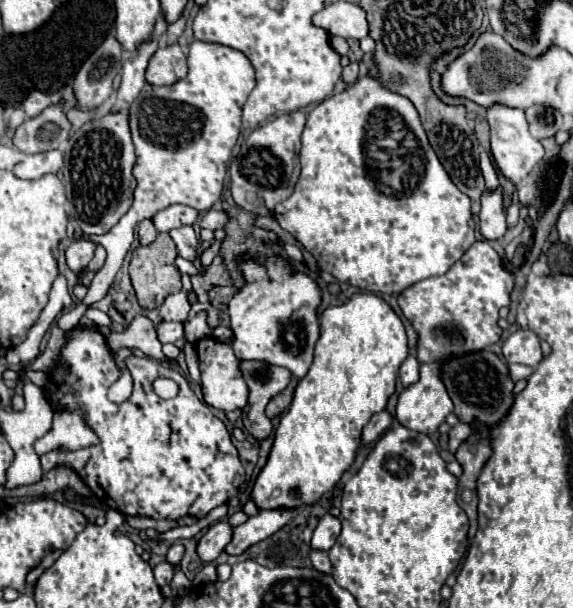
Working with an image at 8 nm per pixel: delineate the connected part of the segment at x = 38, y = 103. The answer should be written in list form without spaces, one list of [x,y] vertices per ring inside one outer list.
[[[32,90],[32,92],[28,94],[28,98],[22,102],[24,112],[26,112],[28,118],[40,116],[40,114],[42,114],[48,106],[52,106],[52,104],[54,104],[52,98],[50,98],[48,94],[44,94],[44,92],[38,92],[38,90]]]

